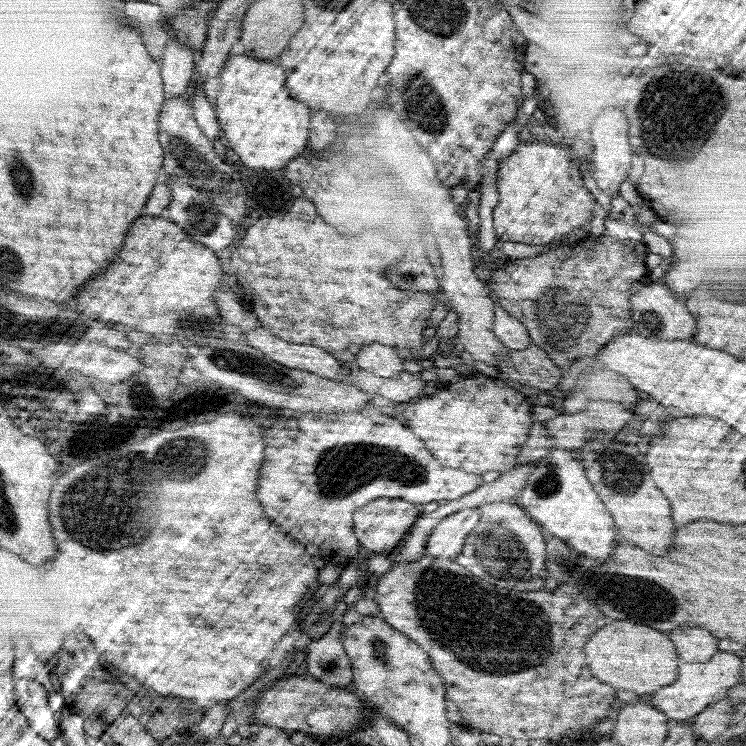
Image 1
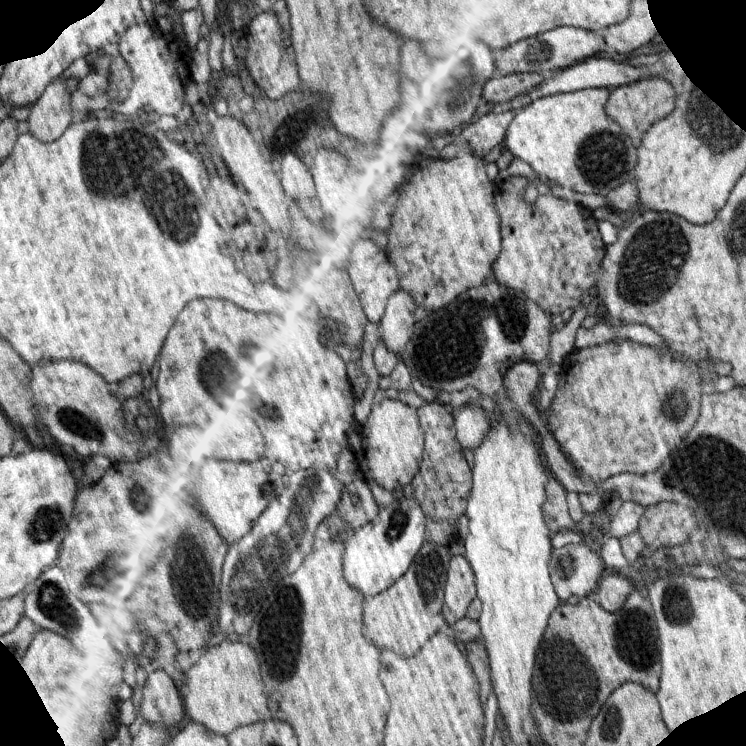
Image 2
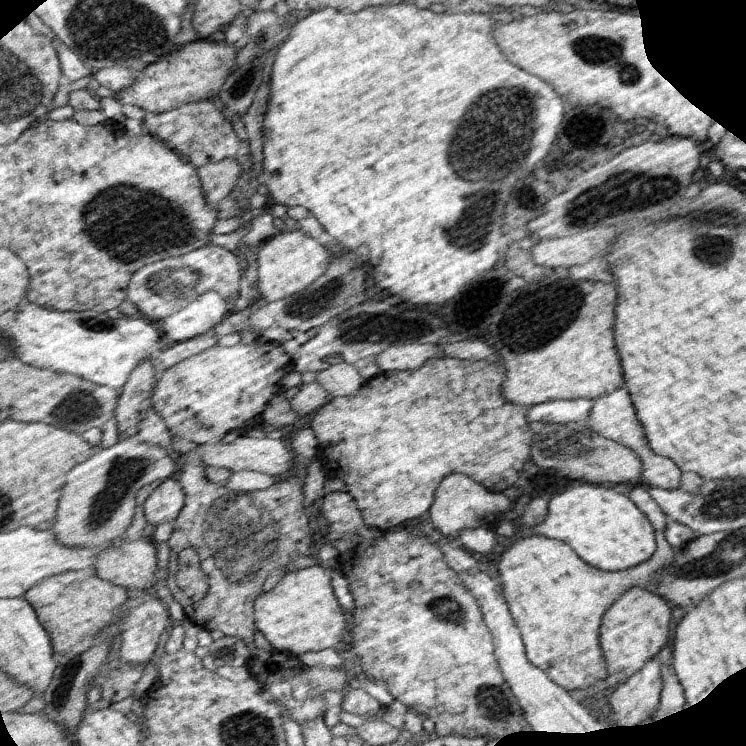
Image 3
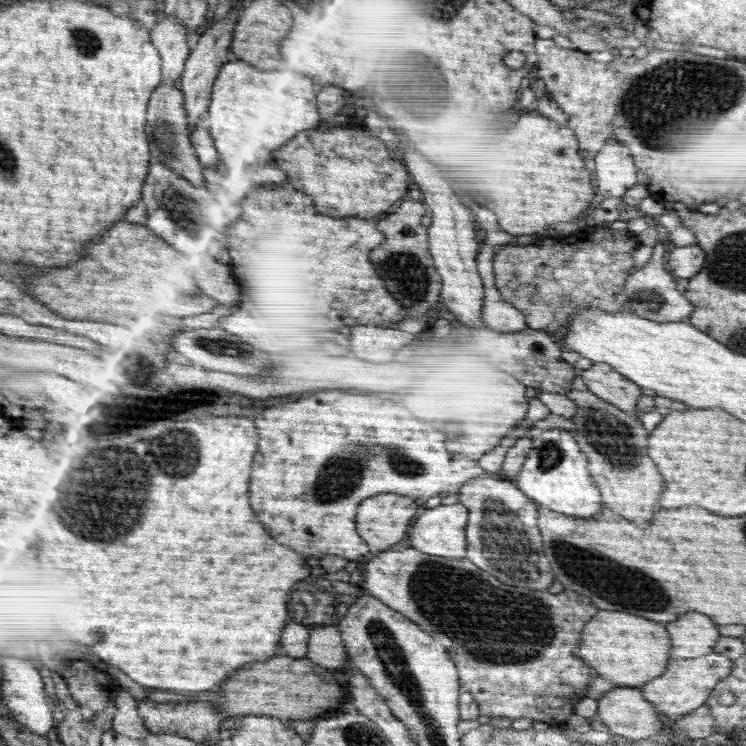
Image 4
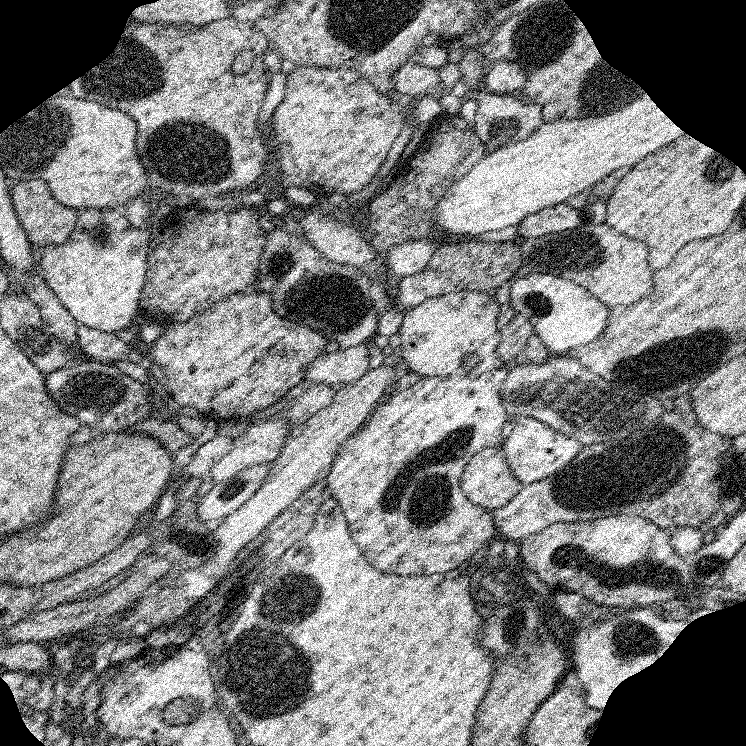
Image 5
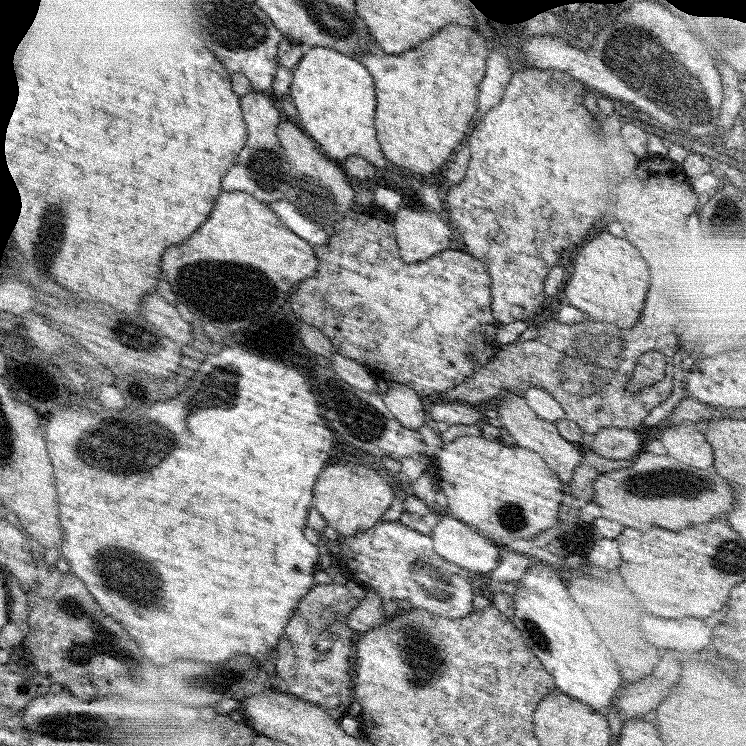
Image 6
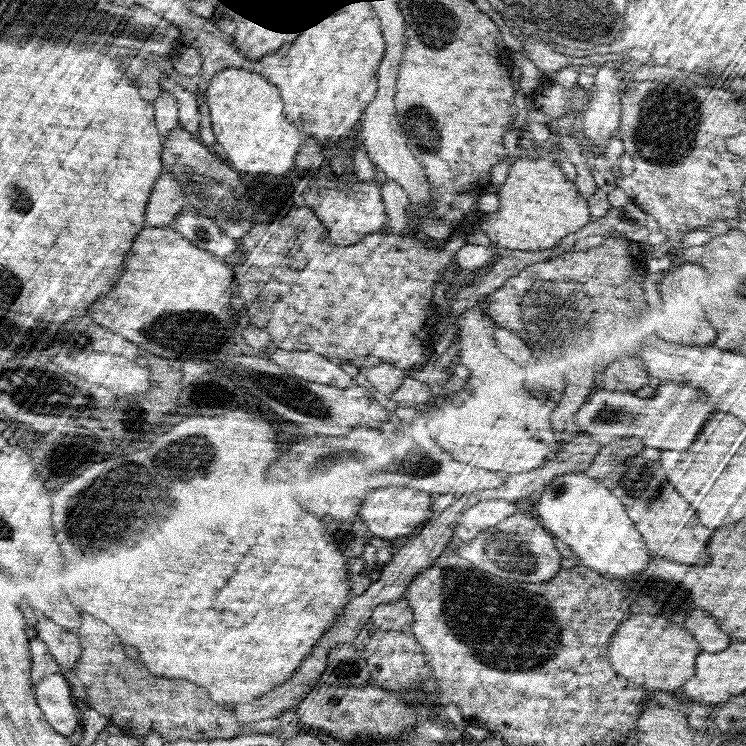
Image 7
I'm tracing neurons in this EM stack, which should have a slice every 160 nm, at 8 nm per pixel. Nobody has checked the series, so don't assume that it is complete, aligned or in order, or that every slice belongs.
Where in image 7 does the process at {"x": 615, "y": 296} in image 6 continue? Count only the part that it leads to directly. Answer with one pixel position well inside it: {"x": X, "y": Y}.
{"x": 538, "y": 207}

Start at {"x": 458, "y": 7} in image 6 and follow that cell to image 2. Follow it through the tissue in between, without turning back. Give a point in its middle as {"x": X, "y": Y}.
{"x": 641, "y": 103}

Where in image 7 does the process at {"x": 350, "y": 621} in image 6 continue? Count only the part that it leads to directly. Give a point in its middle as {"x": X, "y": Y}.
{"x": 398, "y": 615}

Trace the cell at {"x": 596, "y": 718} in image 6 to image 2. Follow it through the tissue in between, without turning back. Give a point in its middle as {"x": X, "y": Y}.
{"x": 225, "y": 693}

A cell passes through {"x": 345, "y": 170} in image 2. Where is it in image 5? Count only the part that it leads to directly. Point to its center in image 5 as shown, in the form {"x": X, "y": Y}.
{"x": 262, "y": 442}

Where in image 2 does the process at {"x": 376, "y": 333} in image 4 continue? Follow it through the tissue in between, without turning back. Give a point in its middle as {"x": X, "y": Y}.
{"x": 399, "y": 315}

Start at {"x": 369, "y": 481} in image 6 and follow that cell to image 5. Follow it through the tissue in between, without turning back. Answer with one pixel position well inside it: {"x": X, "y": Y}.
{"x": 488, "y": 480}

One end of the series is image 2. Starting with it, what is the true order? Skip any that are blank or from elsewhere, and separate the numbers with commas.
2, 5, 4, 1, 7, 3, 6

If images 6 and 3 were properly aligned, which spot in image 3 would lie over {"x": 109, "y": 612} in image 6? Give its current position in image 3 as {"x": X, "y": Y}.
{"x": 370, "y": 17}

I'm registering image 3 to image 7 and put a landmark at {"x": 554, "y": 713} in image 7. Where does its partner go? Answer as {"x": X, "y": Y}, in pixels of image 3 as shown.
{"x": 44, "y": 173}

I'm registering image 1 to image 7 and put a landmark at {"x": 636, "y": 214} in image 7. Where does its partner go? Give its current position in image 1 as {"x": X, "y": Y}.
{"x": 647, "y": 209}

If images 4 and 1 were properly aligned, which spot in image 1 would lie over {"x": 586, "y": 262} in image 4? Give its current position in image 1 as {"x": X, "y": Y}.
{"x": 581, "y": 271}

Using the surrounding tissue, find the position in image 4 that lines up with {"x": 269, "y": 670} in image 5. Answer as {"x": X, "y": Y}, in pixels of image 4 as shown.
{"x": 90, "y": 493}

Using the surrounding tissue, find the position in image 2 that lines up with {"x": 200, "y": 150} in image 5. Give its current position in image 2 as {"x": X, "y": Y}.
{"x": 645, "y": 281}

